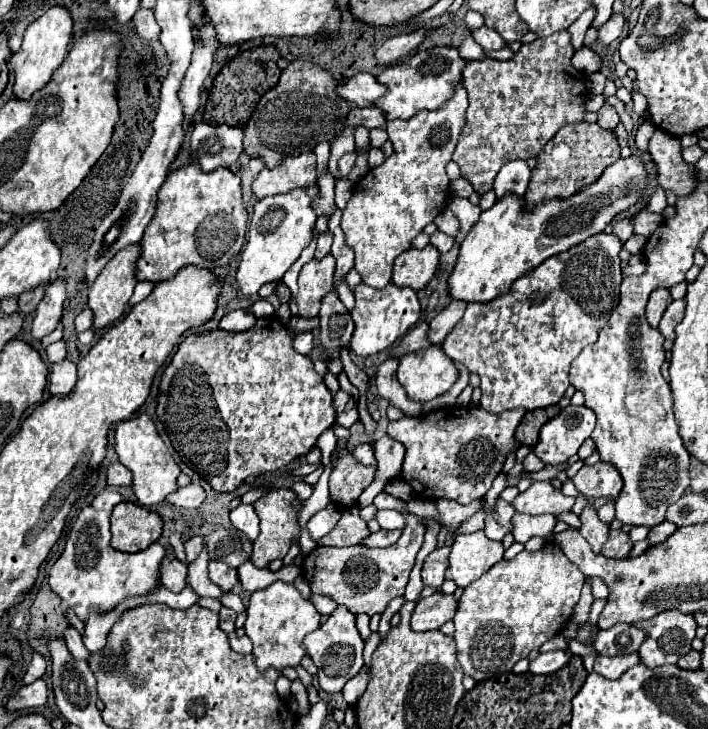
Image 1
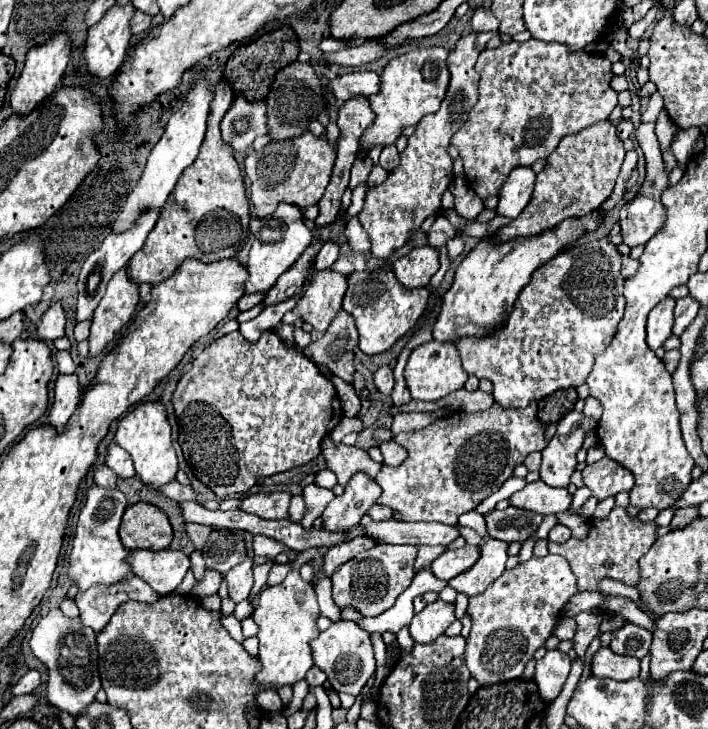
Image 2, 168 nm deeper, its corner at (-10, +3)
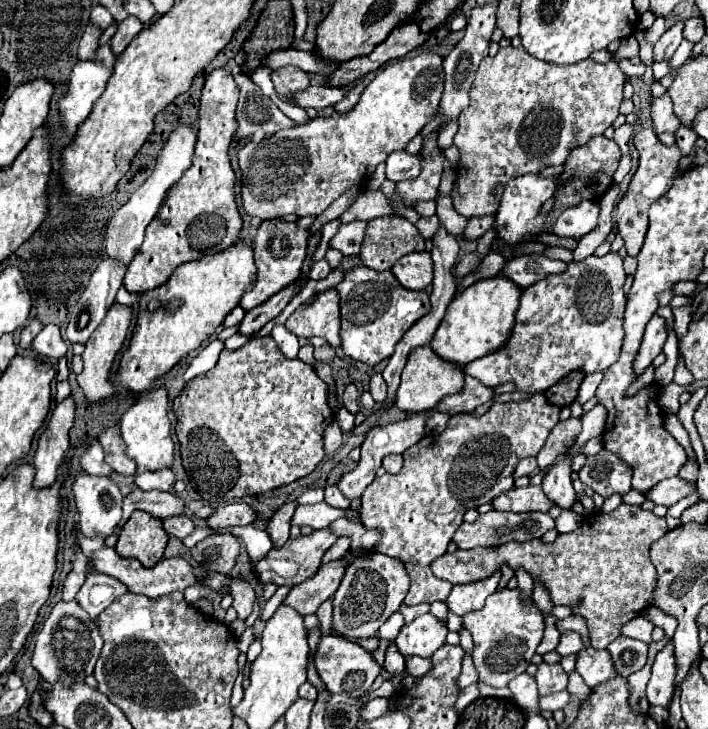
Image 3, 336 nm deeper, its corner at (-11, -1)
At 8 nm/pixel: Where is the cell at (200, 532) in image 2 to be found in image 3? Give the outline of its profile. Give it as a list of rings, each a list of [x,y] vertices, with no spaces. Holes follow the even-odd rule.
[[[176,514],[176,516],[164,518],[162,522],[164,522],[166,534],[176,536],[176,538],[180,538],[180,540],[194,530],[194,524],[192,524],[192,520],[190,520],[186,514]]]

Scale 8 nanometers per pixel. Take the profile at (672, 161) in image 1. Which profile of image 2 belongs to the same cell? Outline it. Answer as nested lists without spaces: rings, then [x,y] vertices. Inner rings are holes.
[[[663,110],[661,112],[661,116],[659,116],[659,120],[655,122],[655,132],[657,132],[657,138],[659,138],[659,144],[661,144],[661,150],[665,152],[665,150],[669,150],[671,148],[671,142],[675,140],[675,136],[677,136],[677,132],[675,130],[679,130],[671,120],[669,120],[669,116],[667,116],[667,112]]]

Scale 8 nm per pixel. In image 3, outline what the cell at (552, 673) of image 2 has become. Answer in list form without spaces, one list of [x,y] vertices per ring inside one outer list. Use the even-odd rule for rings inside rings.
[[[540,664],[536,672],[536,682],[538,682],[538,694],[546,696],[564,690],[568,684],[568,676],[560,668],[560,664]]]

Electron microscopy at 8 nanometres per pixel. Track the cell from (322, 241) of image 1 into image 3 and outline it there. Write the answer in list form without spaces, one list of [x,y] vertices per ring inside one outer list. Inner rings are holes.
[[[320,260],[320,262],[316,262],[312,268],[310,268],[310,280],[322,280],[322,278],[326,278],[328,276],[328,272],[330,272],[330,266],[328,266],[328,262],[326,260]]]

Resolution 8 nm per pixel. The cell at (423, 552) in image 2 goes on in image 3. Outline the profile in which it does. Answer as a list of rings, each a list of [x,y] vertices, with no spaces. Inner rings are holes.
[[[534,394],[528,400],[520,402],[502,402],[494,404],[488,412],[476,414],[452,414],[448,426],[438,436],[424,436],[420,444],[414,444],[408,452],[404,452],[404,466],[398,474],[384,474],[376,478],[362,494],[360,522],[364,528],[372,528],[380,532],[380,540],[374,544],[374,552],[398,558],[408,576],[410,576],[410,592],[404,598],[404,604],[420,604],[420,602],[446,602],[452,584],[436,578],[430,570],[430,562],[438,556],[446,554],[446,548],[462,524],[462,516],[470,508],[478,508],[480,504],[492,502],[496,494],[506,492],[514,486],[512,472],[522,458],[536,456],[544,446],[550,430],[558,424],[560,408],[550,404],[544,394]]]

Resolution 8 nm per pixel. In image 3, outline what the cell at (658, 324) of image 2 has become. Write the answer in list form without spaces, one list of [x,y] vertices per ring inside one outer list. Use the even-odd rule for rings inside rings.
[[[652,316],[646,332],[642,336],[640,350],[638,350],[634,364],[632,364],[636,376],[640,376],[652,364],[652,360],[662,352],[664,342],[666,342],[666,322],[660,316]]]

